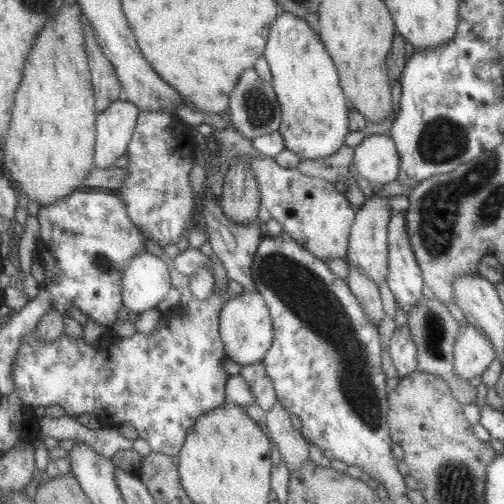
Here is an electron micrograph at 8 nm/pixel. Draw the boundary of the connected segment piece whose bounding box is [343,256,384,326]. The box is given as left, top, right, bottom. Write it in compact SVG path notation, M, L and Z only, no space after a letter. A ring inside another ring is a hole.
M346 256L343 260L348 267L346 284L349 291L355 296L355 299L357 300L359 306L361 306L366 318L372 324L378 326L379 321L381 321L384 314L381 300L379 298L378 286L376 286L371 280L361 275L361 272L358 272L348 262L348 258Z

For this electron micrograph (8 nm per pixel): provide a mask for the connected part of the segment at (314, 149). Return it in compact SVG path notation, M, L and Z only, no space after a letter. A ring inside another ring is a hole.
M281 10L269 25L268 38L262 55L269 66L271 86L281 109L278 131L283 137L284 148L297 154L299 160L321 159L339 150L344 144L343 138L348 131L350 111L347 109L347 100L339 86L337 69L316 32L309 28L304 18Z

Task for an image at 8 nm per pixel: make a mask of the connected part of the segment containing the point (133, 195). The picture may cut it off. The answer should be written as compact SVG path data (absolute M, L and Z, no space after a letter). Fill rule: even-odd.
M139 111L136 124L133 127L131 140L127 143L127 165L124 166L125 181L116 188L115 194L125 206L125 212L129 220L141 230L141 235L147 240L163 248L169 244L178 242L185 237L191 228L195 226L193 219L193 196L189 185L189 170L194 163L194 149L197 143L193 141L191 129L193 126L185 124L177 119L176 115L165 111Z

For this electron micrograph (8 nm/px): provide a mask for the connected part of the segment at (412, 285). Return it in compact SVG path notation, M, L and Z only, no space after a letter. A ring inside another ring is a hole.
M404 213L390 216L387 225L388 254L386 283L397 305L408 311L422 297L422 275L405 232Z

